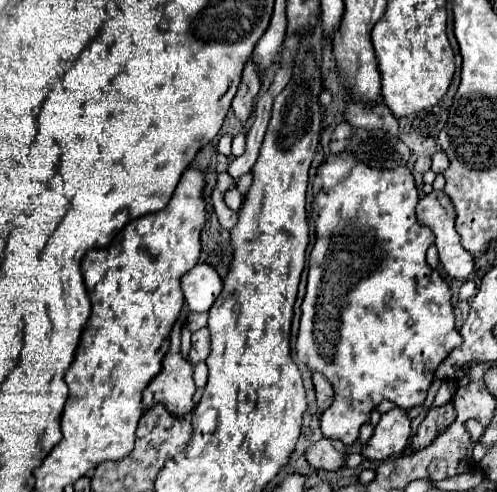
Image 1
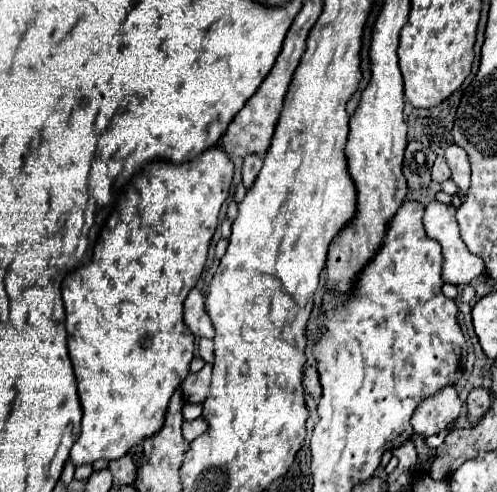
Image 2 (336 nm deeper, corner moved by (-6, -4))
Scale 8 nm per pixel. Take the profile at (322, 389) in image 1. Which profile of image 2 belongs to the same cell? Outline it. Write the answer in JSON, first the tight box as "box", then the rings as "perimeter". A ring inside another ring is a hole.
{"box":[304,367,322,399],"perimeter":[[[308,367],[306,373],[304,373],[304,387],[306,391],[312,395],[312,399],[320,399],[322,395],[322,387],[320,387],[320,381],[318,381],[318,371],[316,367]]]}

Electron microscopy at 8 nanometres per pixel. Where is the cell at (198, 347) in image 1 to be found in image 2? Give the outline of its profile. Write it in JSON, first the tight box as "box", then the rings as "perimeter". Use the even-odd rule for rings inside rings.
{"box":[182,363,212,403],"perimeter":[[[204,363],[204,367],[198,373],[190,373],[184,383],[182,391],[188,403],[202,403],[204,397],[208,395],[210,389],[210,375],[212,375],[212,365]]]}

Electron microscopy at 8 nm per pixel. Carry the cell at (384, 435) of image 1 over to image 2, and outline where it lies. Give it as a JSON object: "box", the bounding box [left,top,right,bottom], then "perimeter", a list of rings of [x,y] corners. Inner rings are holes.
{"box":[410,385,462,437],"perimeter":[[[454,385],[442,389],[442,393],[436,393],[434,397],[428,397],[418,409],[414,411],[410,425],[416,435],[430,437],[446,429],[460,413],[462,401],[458,399],[458,393]]]}

